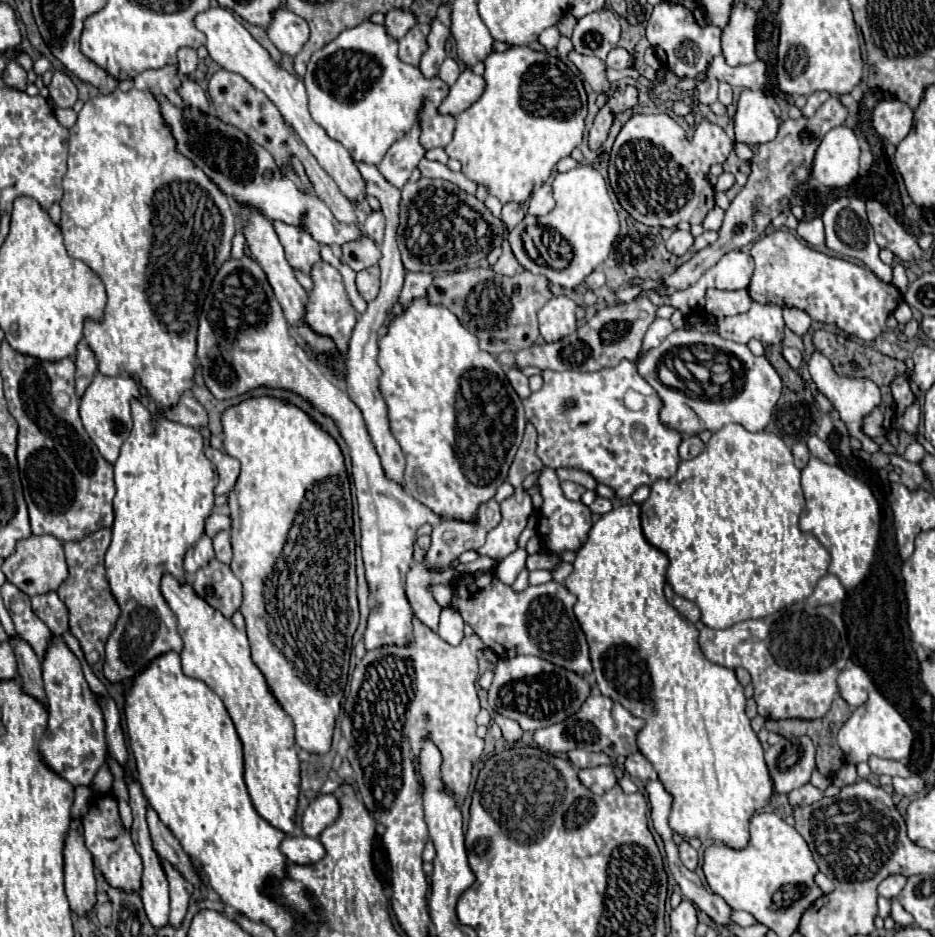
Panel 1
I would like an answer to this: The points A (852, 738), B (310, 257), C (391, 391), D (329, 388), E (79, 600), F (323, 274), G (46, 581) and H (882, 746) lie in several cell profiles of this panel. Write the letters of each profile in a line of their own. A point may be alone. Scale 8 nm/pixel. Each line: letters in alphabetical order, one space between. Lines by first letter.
A H
B
C
D
E
F
G

